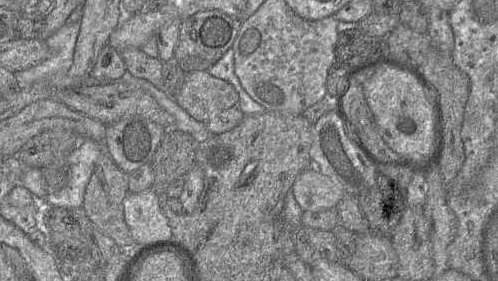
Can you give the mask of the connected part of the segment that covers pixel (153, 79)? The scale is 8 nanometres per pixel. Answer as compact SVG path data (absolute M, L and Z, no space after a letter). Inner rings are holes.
M126 48L120 54L130 75L144 79L162 90L163 62L159 58L149 57L139 48Z

